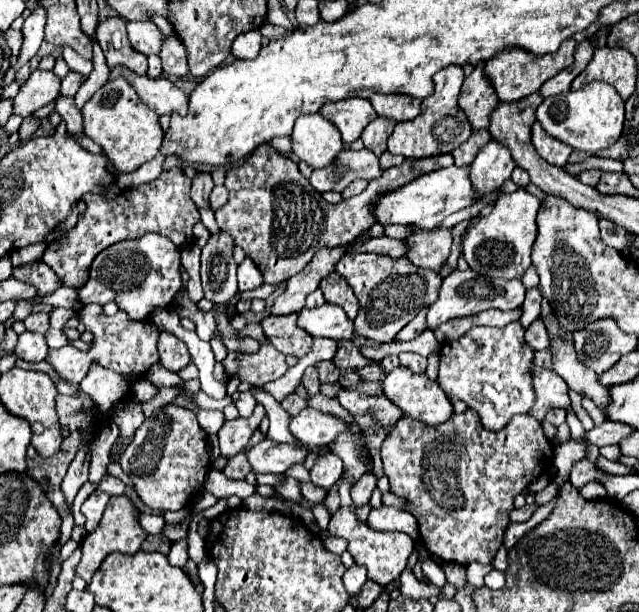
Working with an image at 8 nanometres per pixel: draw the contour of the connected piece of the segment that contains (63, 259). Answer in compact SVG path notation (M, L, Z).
M182 168L164 170L154 182L124 190L118 194L116 202L104 202L104 198L96 198L96 194L86 194L86 214L78 220L78 224L56 244L50 244L44 252L44 262L54 270L60 278L62 286L80 288L88 280L88 270L92 260L108 246L140 238L148 232L158 232L168 236L176 246L186 248L194 242L192 228L200 222L200 212L196 210L190 198L190 178L184 174Z

